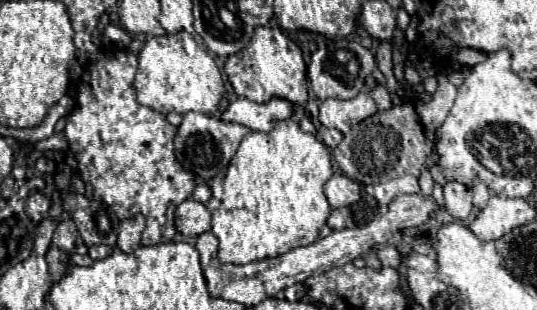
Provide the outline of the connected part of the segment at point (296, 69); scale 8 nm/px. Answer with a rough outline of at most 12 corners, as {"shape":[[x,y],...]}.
{"shape":[[272,26],[226,60],[238,96],[306,104],[300,48]]}

